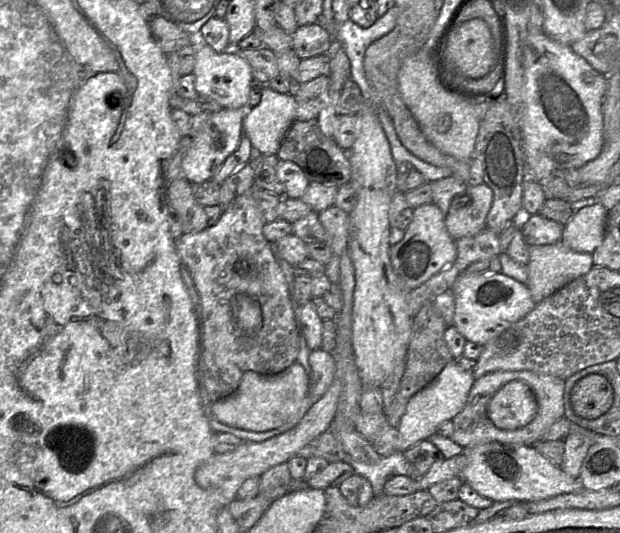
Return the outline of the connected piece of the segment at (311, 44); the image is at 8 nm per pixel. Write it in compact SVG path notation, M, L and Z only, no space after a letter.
M318 22L298 27L292 39L292 50L301 60L327 53L332 44L329 32Z

